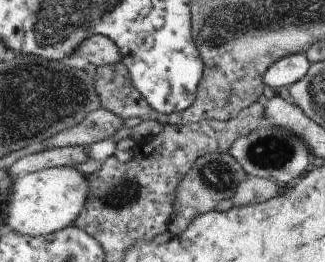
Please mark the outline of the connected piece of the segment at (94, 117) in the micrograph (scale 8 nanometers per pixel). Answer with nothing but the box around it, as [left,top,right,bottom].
[47,109,124,148]

